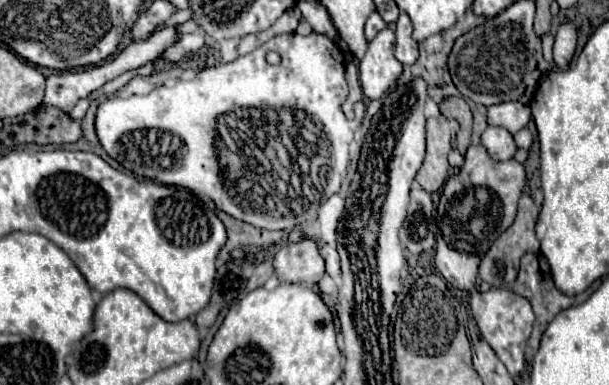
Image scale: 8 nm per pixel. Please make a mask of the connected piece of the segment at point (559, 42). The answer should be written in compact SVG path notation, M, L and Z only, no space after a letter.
M563 23L555 35L555 47L553 47L553 61L561 71L569 69L571 57L575 53L575 45L577 45L575 27L571 23Z

